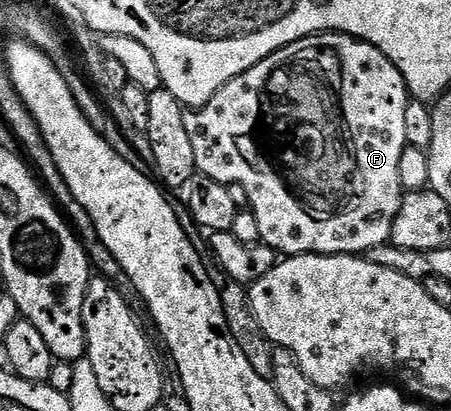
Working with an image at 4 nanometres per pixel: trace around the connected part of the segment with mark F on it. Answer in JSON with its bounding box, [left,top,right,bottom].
[184,32,409,256]

